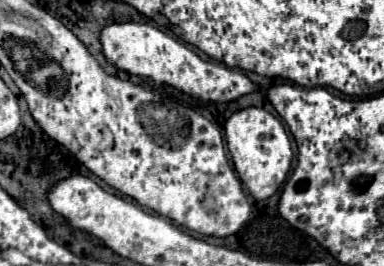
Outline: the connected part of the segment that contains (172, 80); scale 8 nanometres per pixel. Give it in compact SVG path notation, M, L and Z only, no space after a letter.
M147 22L109 24L101 30L99 42L109 66L131 76L151 78L155 84L169 84L171 88L177 88L193 98L205 98L207 102L231 102L259 88L241 69L229 68L216 61L203 60L187 46L167 36L159 27Z

